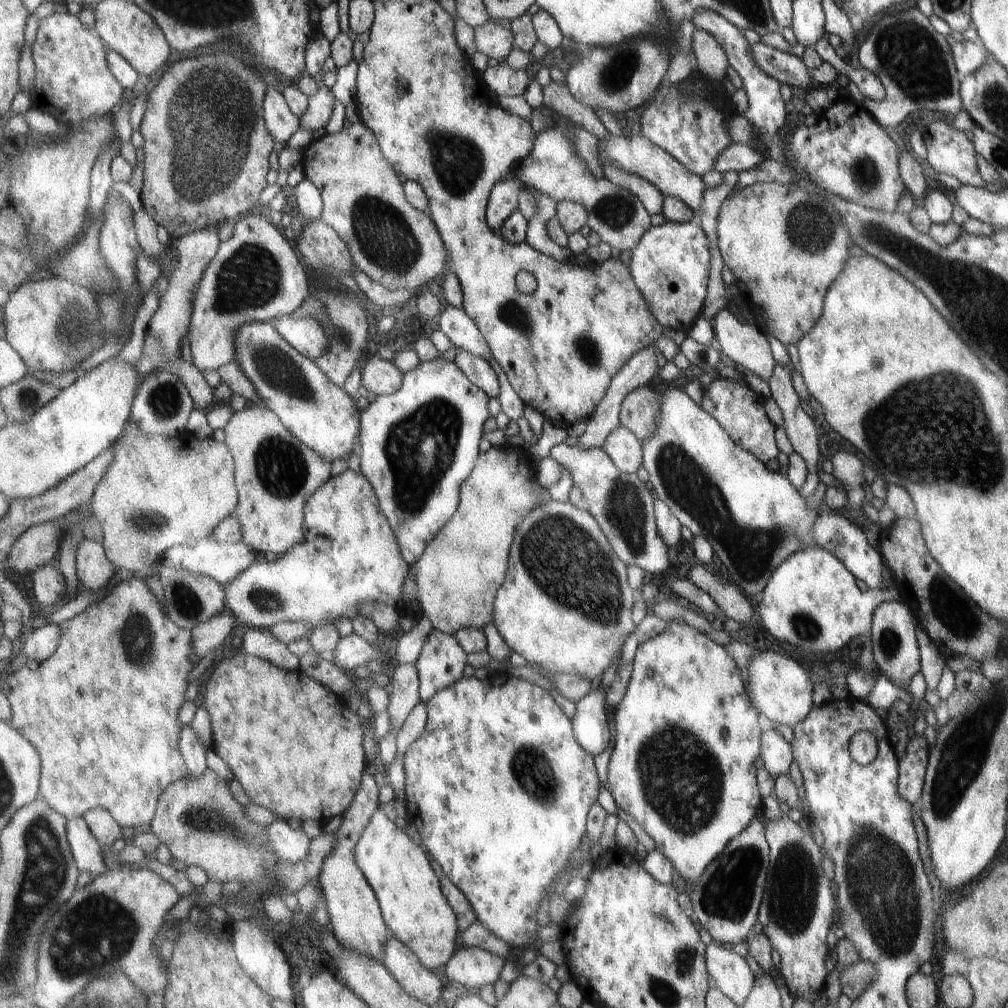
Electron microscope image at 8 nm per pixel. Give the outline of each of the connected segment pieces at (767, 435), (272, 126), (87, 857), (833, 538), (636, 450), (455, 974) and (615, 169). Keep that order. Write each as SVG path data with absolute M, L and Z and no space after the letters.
M719 376L705 388L699 405L722 425L737 444L765 464L771 458L776 458L778 451L773 439L776 427L765 414L764 400L764 397L749 390L745 384Z
M276 85L268 87L267 100L264 100L264 117L269 132L283 144L287 144L302 127L301 119L293 114Z
M79 817L68 821L68 839L81 872L87 872L94 879L108 871L103 860L101 843L91 832L86 820Z
M821 512L812 528L812 537L815 545L821 546L830 552L851 573L851 576L861 587L877 590L882 584L881 568L883 565L881 555L867 543L865 535L856 523L847 520L847 516L835 512Z
M621 425L616 428L603 446L605 452L624 473L635 473L644 464L644 448L642 441L631 429Z
M459 942L450 962L446 964L447 978L471 988L495 985L505 962L498 954Z
M600 162L600 164L605 177L637 195L651 214L662 214L666 195L654 184L646 178L625 172L613 163Z

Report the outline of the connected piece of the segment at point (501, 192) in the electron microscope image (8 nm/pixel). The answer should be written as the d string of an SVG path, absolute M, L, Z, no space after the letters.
M515 176L495 185L486 208L486 219L496 232L500 232L505 221L519 209L522 187L522 182Z

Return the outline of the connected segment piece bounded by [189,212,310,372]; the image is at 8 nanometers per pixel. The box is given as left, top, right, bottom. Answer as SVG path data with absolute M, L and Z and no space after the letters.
M261 212L248 213L237 221L233 238L221 241L218 253L205 269L194 302L189 341L192 362L198 370L218 371L236 358L238 332L247 323L266 322L291 315L310 296L309 269L303 262L296 244L285 238L282 228L273 225Z

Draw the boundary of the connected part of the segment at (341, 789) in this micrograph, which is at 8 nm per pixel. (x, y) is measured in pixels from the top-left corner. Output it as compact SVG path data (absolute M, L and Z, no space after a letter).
M238 649L233 656L227 654L218 660L210 668L209 677L205 679L200 690L198 699L211 716L213 745L215 750L231 765L235 776L250 794L252 801L263 804L270 811L276 812L283 820L289 818L299 818L299 820L316 820L323 824L329 820L345 814L345 811L354 802L355 795L362 787L362 778L369 765L367 754L363 750L363 730L365 721L361 718L336 692L333 692L326 685L322 685L318 680L307 676L301 669L297 671L287 671L279 668L271 661L252 655L243 649Z

